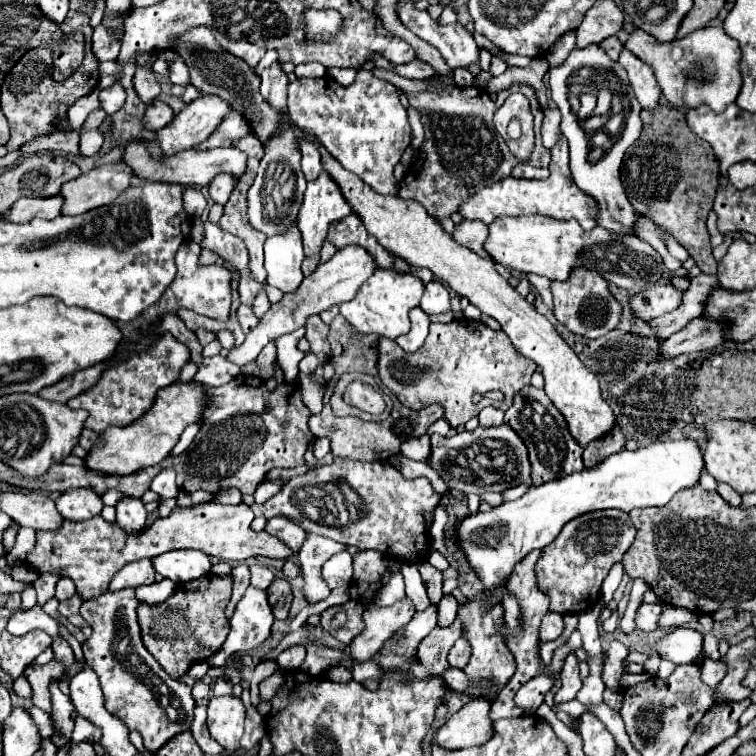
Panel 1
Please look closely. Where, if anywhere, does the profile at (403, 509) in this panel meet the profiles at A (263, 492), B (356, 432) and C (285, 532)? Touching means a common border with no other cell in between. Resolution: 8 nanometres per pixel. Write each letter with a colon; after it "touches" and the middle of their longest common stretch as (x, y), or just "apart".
A: touches (272, 496)
B: touches (360, 460)
C: touches (289, 520)

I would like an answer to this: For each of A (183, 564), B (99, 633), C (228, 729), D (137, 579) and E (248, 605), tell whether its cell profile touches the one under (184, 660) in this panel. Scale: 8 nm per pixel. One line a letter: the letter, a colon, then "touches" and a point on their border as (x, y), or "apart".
A: touches (203, 576)
B: touches (148, 650)
C: apart
D: apart
E: touches (223, 642)

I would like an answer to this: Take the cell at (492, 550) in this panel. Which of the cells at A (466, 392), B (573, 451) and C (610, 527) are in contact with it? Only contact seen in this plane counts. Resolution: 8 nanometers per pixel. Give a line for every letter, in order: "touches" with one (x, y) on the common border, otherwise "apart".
A: apart
B: touches (557, 477)
C: touches (578, 516)

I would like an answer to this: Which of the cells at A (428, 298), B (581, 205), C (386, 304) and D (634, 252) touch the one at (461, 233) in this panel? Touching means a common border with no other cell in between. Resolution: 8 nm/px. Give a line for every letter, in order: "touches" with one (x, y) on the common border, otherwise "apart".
A: apart
B: touches (477, 220)
C: apart
D: touches (484, 242)

